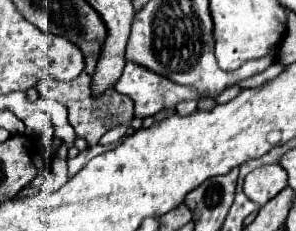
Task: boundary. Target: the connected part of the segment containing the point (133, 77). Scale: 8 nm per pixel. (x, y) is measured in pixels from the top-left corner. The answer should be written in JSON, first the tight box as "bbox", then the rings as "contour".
{"bbox":[115,62,201,118],"contour":[[[127,62],[115,90],[133,100],[135,118],[155,116],[163,108],[175,108],[183,100],[199,100],[201,94],[193,86],[181,86],[165,76],[157,76],[143,66]]]}

